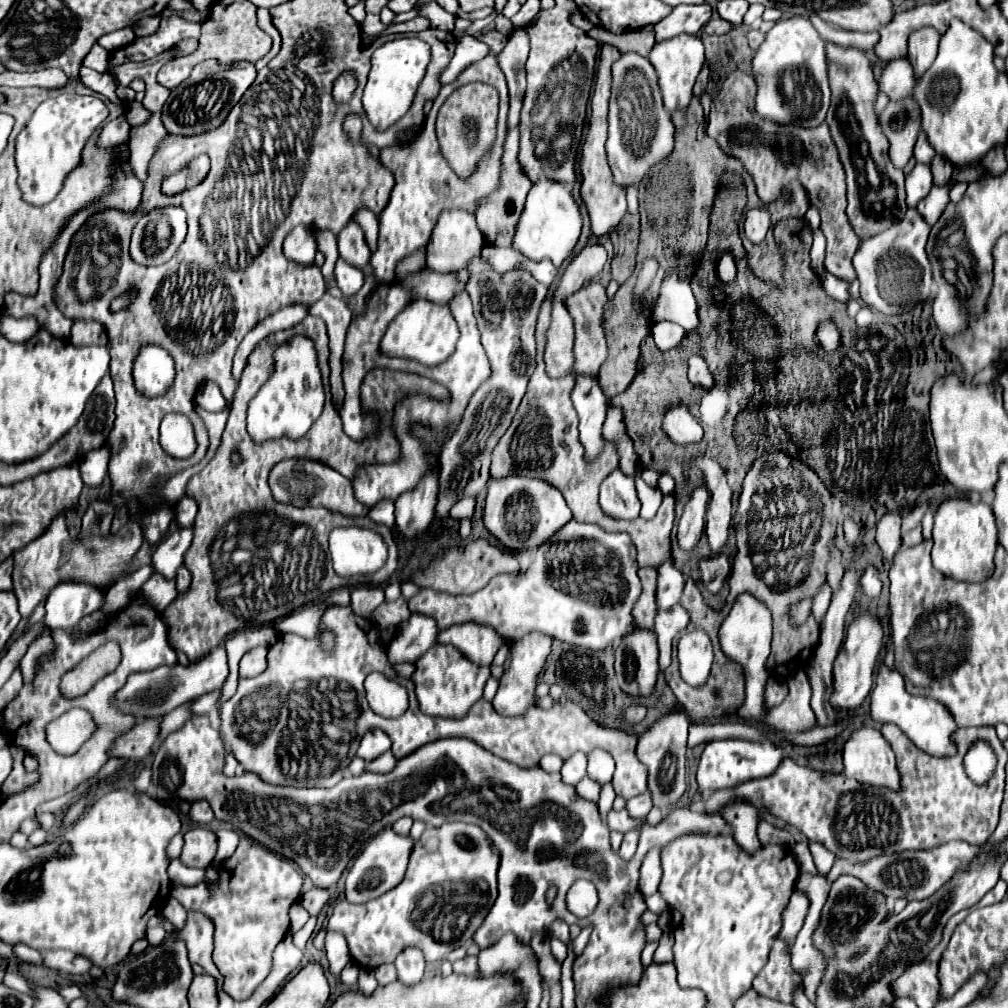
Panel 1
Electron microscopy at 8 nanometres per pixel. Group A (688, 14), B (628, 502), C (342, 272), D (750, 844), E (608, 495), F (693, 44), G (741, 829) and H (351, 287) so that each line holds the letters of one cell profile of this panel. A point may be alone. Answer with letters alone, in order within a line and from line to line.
A
B E
C H
D G
F

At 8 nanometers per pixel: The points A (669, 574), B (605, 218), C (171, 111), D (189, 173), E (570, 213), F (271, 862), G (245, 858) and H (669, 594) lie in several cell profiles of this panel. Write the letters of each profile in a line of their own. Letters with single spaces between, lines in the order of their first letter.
A H
B
C
D
E
F G

